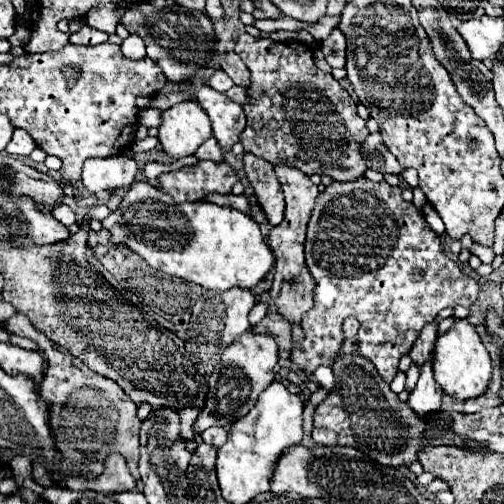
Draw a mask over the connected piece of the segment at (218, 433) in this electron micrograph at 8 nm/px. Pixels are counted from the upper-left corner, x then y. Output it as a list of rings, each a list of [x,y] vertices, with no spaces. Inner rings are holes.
[[[209,427],[207,431],[203,431],[203,441],[213,445],[215,449],[219,449],[225,441],[227,441],[227,429],[225,427]]]

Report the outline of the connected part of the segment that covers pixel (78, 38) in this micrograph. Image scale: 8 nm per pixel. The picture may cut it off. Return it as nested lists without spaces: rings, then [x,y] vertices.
[[[83,25],[77,33],[73,33],[69,37],[69,43],[73,43],[73,45],[99,45],[99,43],[105,43],[107,37],[109,37],[107,33],[95,31],[95,29]]]

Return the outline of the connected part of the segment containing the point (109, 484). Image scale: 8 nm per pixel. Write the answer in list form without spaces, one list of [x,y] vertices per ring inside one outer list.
[[[111,451],[105,459],[105,473],[91,481],[91,483],[81,483],[81,479],[75,479],[75,489],[95,489],[101,491],[103,495],[111,495],[115,491],[127,491],[127,489],[135,489],[135,479],[129,473],[123,455]]]

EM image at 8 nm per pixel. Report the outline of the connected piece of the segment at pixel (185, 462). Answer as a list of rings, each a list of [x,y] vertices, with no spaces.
[[[179,439],[179,443],[175,443],[175,445],[171,445],[171,457],[173,457],[173,461],[177,463],[177,467],[179,467],[181,471],[185,471],[185,469],[189,467],[191,453],[187,451],[183,439]]]

